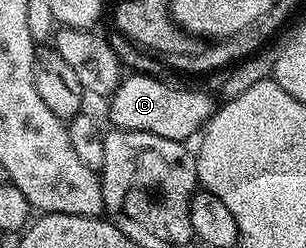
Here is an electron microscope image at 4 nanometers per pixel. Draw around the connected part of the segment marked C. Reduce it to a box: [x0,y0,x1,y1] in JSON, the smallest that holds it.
[108,75,215,142]

